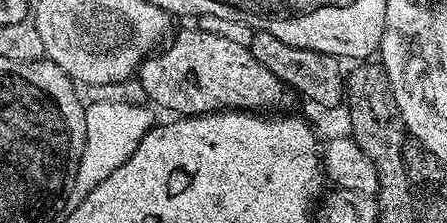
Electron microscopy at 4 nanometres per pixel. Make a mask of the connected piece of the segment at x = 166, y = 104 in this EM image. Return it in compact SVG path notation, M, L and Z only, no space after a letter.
M197 28L182 30L169 39L170 47L159 49L145 58L138 68L136 80L144 88L146 98L159 111L171 110L174 116L193 116L196 114L212 114L219 110L245 110L247 112L270 112L273 106L282 106L289 98L291 91L276 77L256 56L252 56L249 47L216 36L211 32L204 32Z

